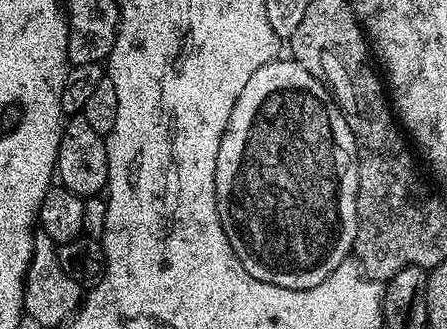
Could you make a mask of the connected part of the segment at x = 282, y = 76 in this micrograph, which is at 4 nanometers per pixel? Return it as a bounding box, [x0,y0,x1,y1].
[216,59,358,289]

